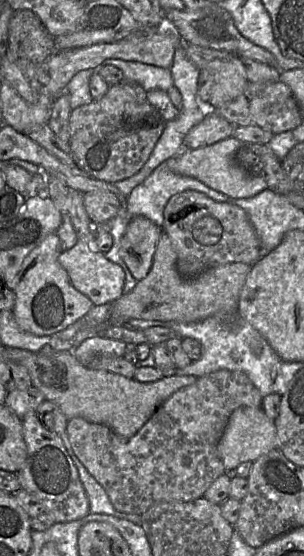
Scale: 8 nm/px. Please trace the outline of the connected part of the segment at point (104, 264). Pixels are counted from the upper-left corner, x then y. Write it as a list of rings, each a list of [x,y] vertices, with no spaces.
[[[70,190],[70,207],[67,215],[76,232],[77,241],[73,247],[60,253],[58,261],[67,272],[74,288],[88,297],[94,306],[111,304],[123,294],[125,274],[119,265],[108,260],[92,246],[93,225],[84,206],[84,194]]]

